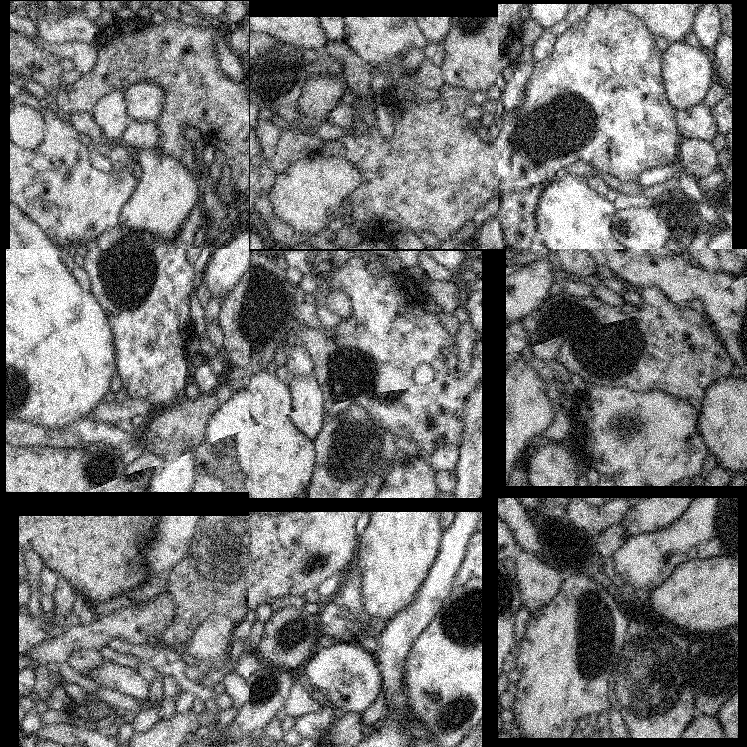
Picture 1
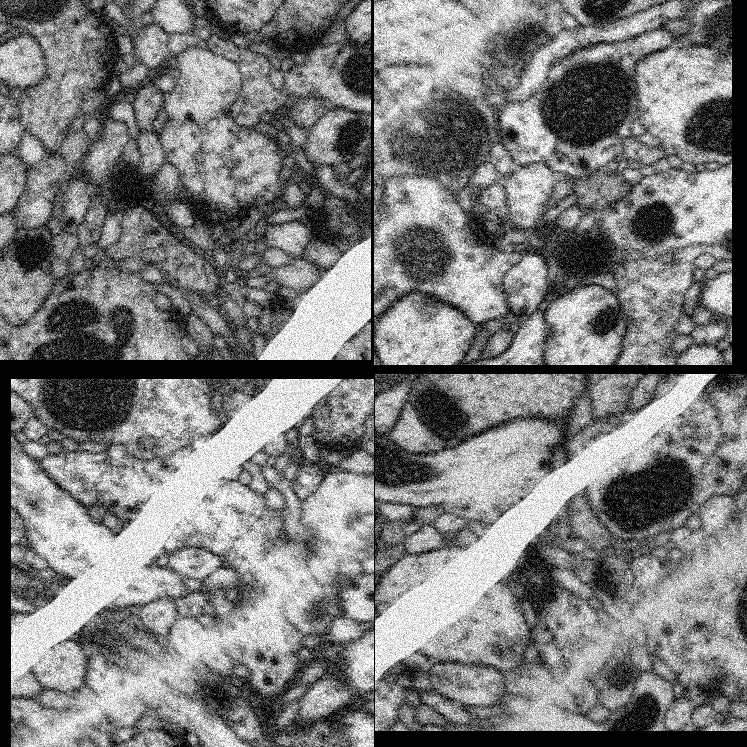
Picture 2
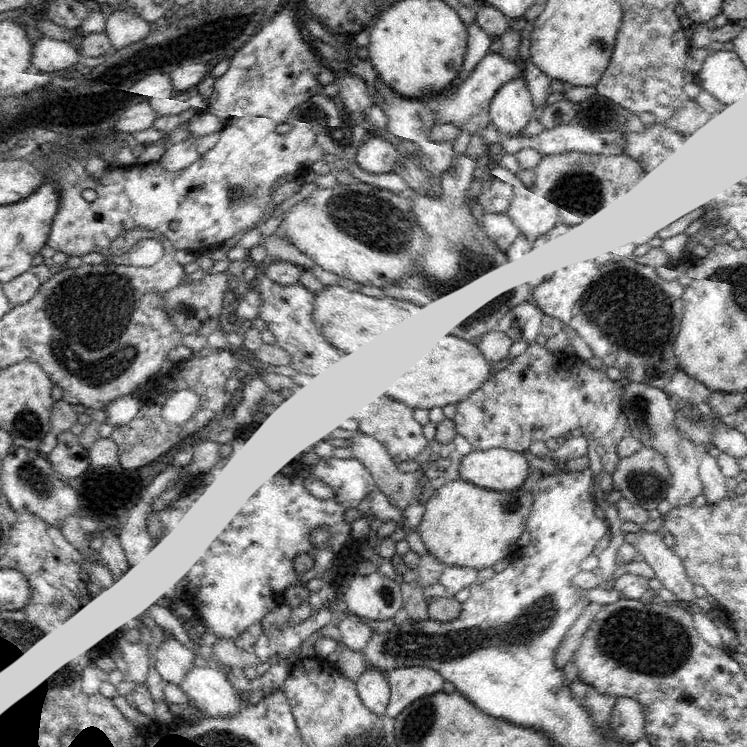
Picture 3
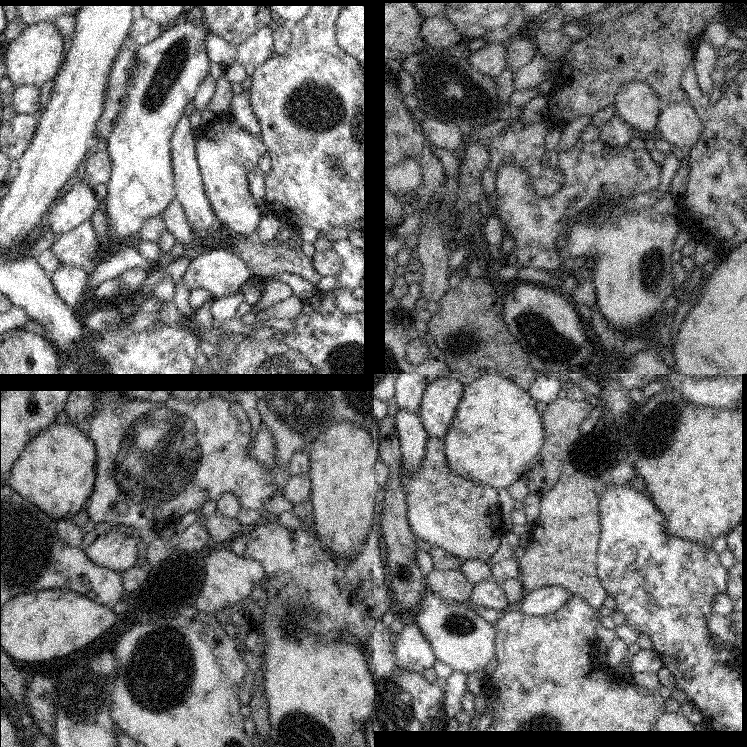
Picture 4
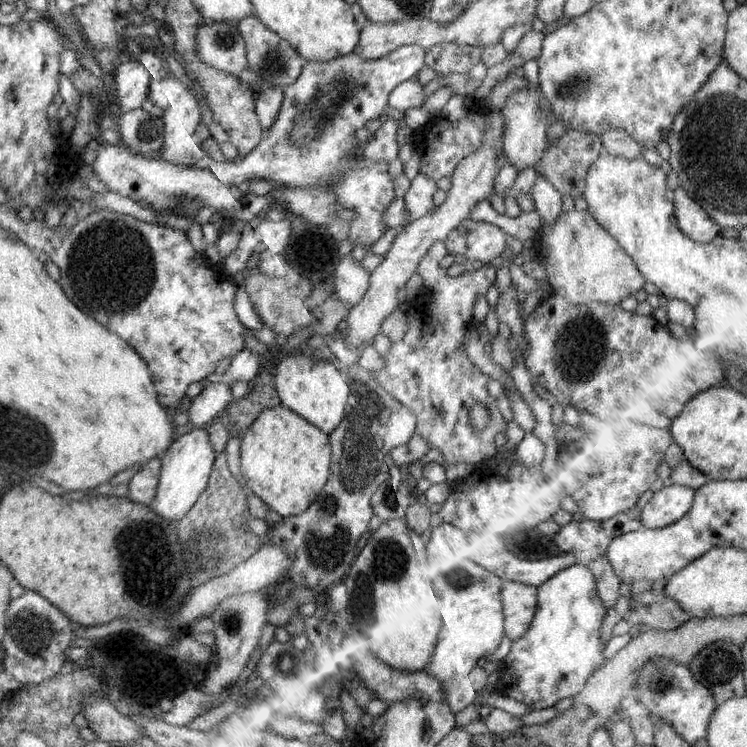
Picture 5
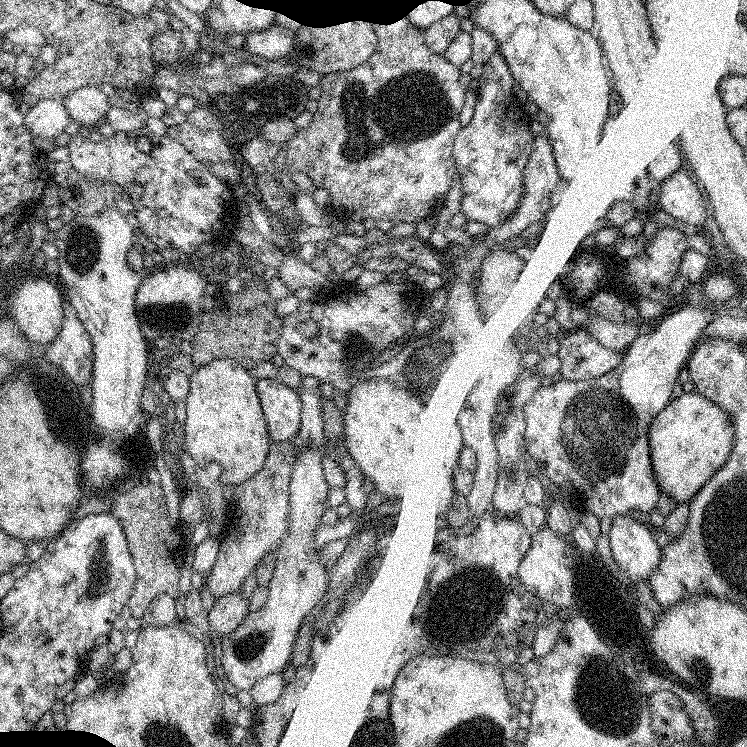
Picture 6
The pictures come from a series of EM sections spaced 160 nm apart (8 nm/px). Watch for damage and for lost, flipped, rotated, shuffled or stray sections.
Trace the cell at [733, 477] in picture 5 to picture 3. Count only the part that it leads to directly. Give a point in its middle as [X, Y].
[421, 45]

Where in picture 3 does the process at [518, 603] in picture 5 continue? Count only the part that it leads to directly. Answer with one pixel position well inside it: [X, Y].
[535, 208]

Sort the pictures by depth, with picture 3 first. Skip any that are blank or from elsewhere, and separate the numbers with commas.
3, 2, 6, 4, 1, 5

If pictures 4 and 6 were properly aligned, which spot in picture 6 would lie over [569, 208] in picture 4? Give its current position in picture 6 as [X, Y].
[163, 183]

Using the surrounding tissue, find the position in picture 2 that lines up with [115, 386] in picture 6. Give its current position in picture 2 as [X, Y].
[427, 476]

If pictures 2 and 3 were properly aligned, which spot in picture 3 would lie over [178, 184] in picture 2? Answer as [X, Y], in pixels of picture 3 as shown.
[180, 485]

